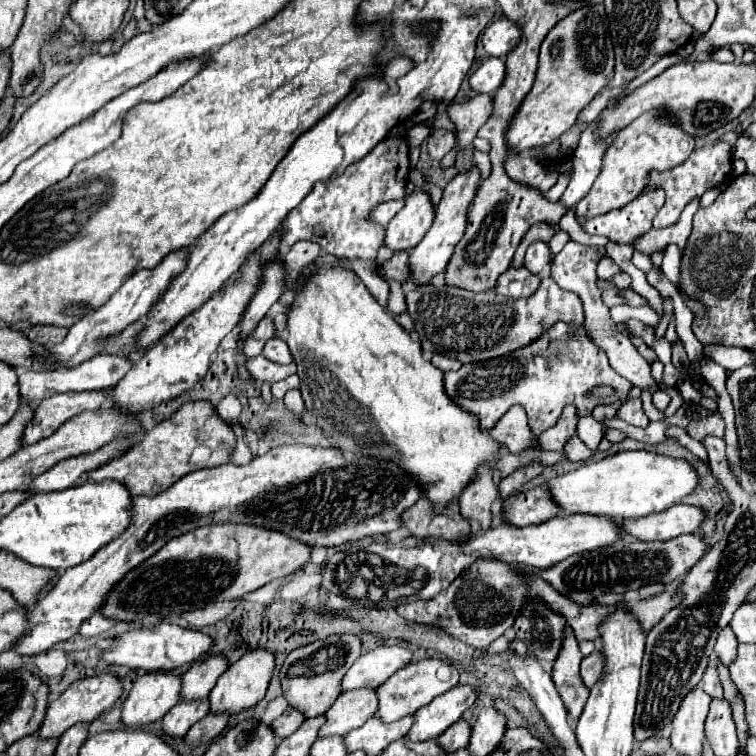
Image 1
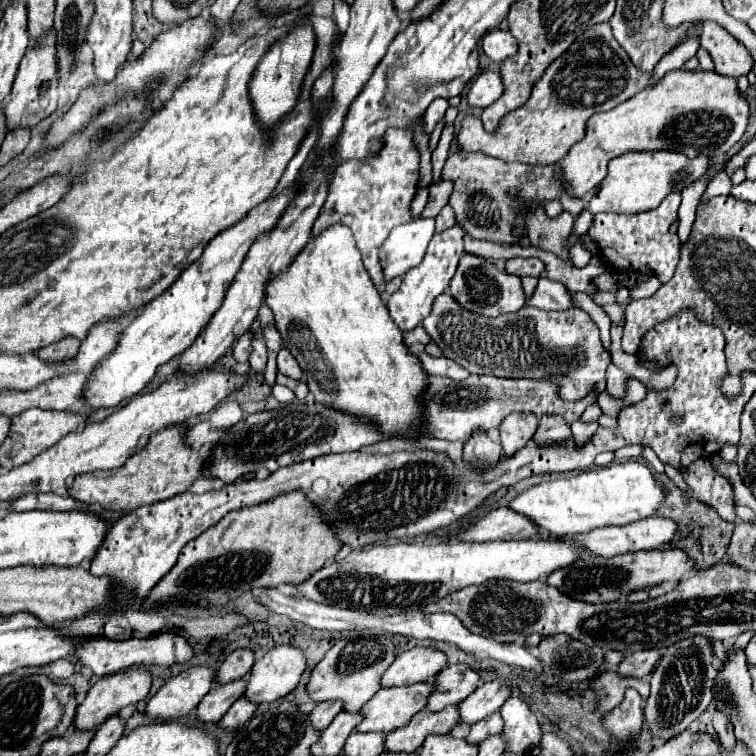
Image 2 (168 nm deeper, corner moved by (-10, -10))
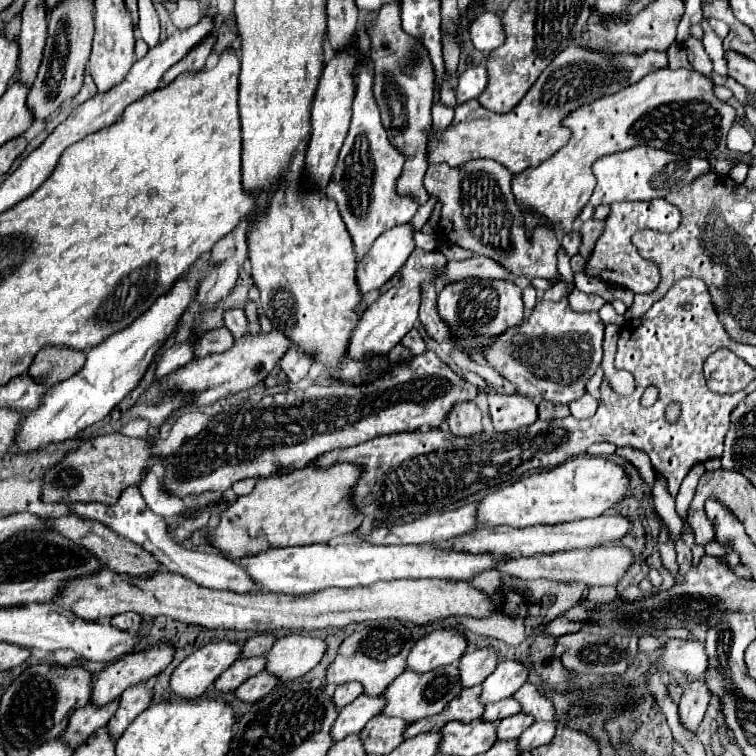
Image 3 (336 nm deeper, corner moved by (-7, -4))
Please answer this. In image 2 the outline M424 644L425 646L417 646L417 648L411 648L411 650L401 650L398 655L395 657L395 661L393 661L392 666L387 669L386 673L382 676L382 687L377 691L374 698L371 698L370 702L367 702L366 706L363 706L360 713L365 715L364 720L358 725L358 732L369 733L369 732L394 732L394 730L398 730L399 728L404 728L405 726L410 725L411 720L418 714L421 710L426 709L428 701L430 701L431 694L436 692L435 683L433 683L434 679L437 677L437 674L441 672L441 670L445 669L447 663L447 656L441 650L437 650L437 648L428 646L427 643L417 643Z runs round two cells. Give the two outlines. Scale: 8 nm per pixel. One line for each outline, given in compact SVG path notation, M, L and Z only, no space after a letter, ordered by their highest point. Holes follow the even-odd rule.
M417 643L424 644L425 646L417 646L417 648L411 648L411 650L401 650L398 655L395 657L395 661L393 661L392 666L387 669L386 673L382 676L382 687L391 688L391 687L403 687L410 686L410 684L416 684L417 682L429 682L434 681L437 677L437 674L441 672L441 670L445 669L447 663L447 656L441 650L437 650L437 648L428 646L427 643Z
M432 681L403 687L381 687L361 709L360 713L365 717L358 725L358 732L389 733L410 725L413 717L426 709L431 694L435 692Z

